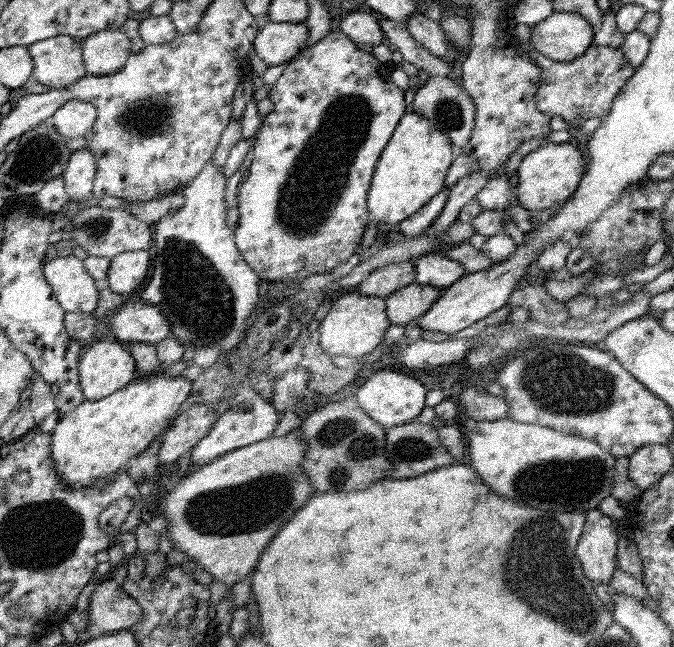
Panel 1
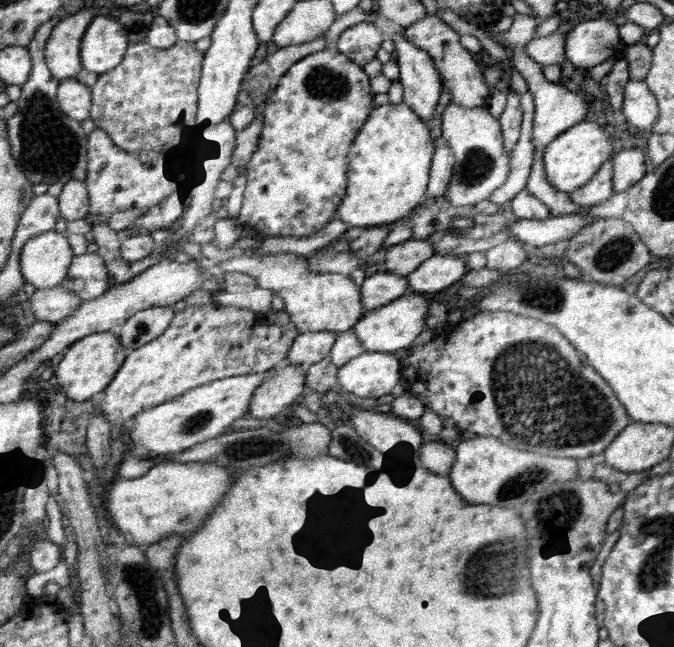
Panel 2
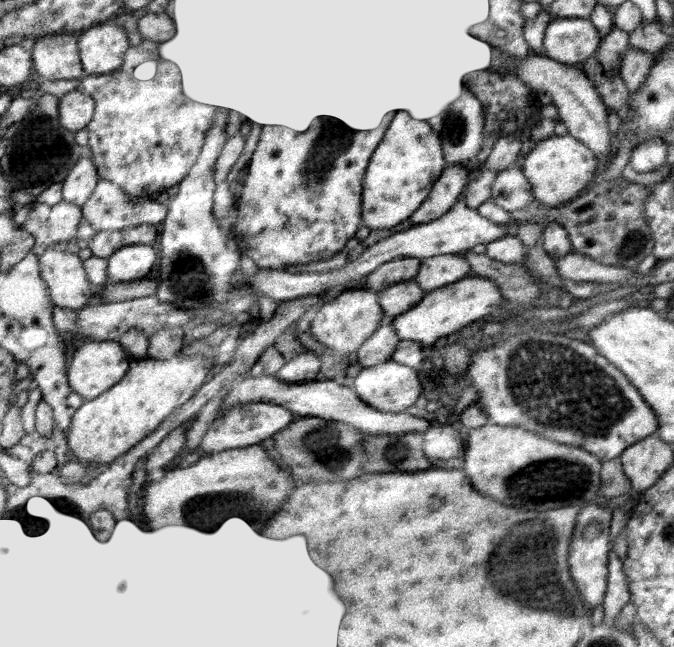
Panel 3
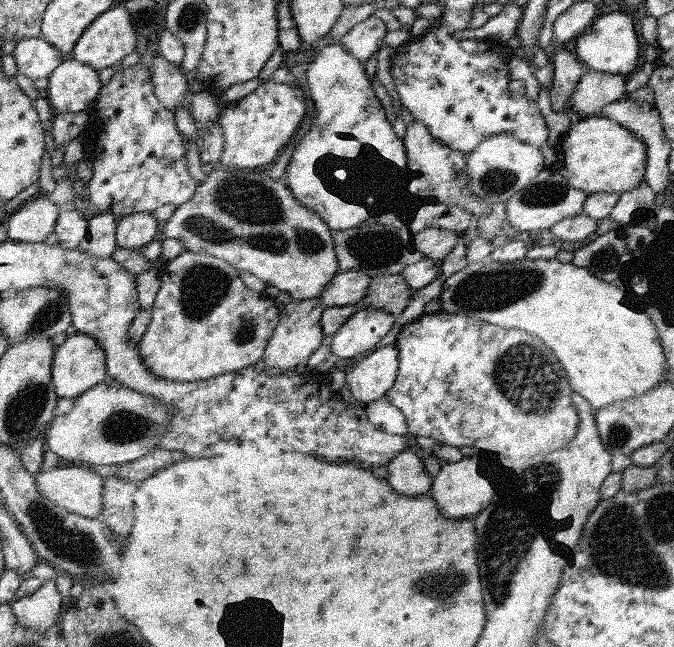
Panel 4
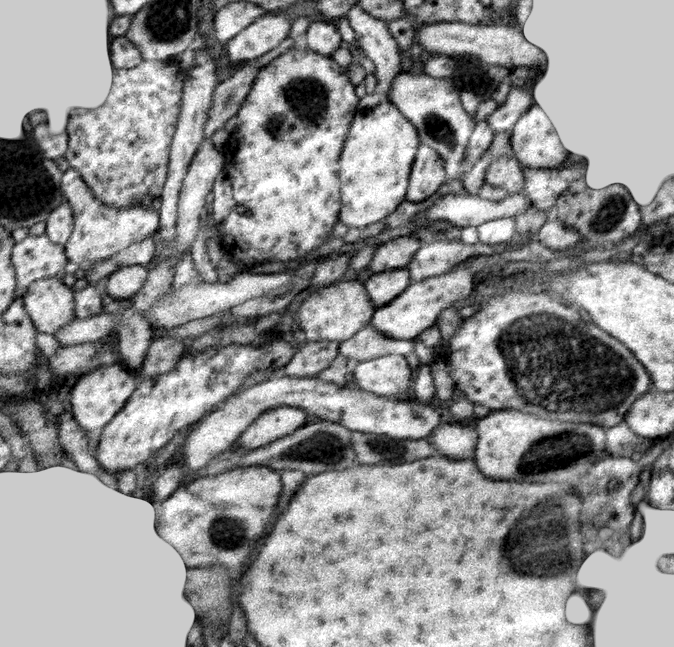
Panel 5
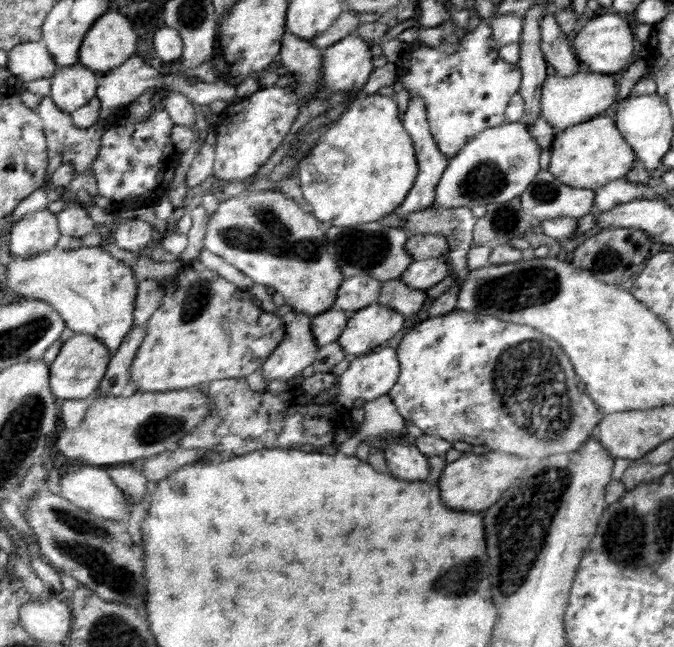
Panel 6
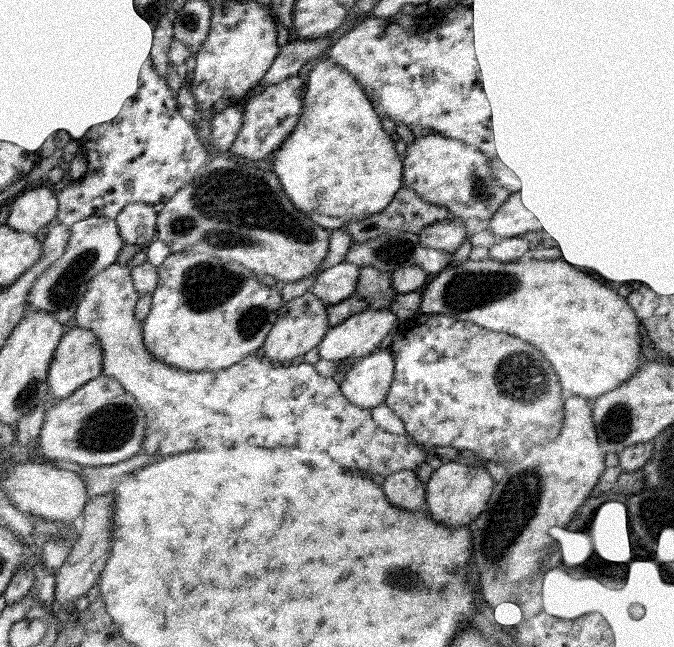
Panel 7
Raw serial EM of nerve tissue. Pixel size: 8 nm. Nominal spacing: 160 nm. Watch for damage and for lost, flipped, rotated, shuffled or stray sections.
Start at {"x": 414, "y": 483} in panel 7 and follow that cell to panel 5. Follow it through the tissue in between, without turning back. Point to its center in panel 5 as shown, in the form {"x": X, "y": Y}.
{"x": 212, "y": 438}

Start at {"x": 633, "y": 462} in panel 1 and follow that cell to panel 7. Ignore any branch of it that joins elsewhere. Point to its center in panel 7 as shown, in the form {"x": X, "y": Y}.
{"x": 640, "y": 410}

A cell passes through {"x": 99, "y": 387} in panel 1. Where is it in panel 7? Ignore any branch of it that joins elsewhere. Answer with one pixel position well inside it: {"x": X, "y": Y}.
{"x": 79, "y": 361}

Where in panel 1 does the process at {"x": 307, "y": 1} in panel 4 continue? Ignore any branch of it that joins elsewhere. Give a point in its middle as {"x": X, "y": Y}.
{"x": 278, "y": 42}

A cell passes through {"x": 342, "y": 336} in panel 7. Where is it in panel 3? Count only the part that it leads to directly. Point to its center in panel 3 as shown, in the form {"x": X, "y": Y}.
{"x": 446, "y": 311}

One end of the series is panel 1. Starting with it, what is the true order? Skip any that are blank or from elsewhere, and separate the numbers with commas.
1, 3, 5, 2, 6, 4, 7

